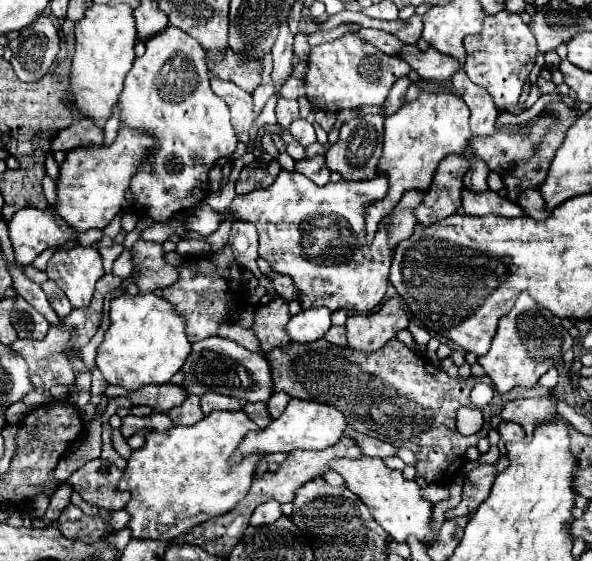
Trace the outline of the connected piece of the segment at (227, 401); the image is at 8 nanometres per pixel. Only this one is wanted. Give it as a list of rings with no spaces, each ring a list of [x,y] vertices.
[[[203,394],[201,396],[201,410],[205,416],[209,416],[215,410],[227,410],[227,412],[237,412],[241,410],[239,400],[231,396],[219,396],[219,394]]]

